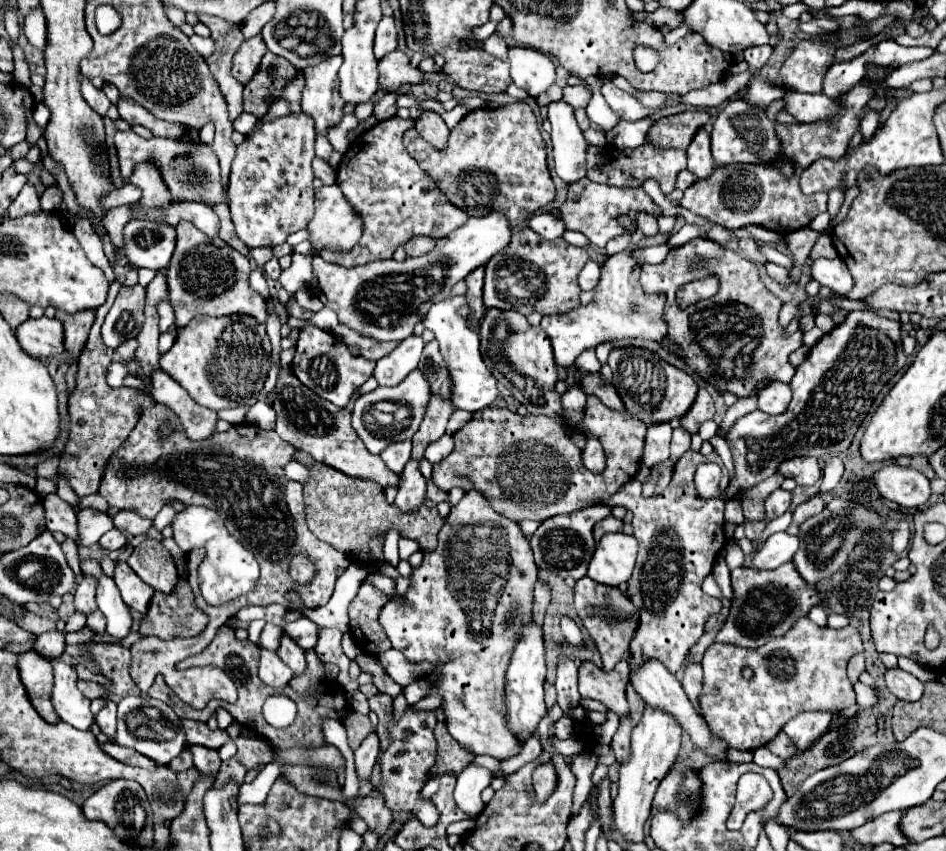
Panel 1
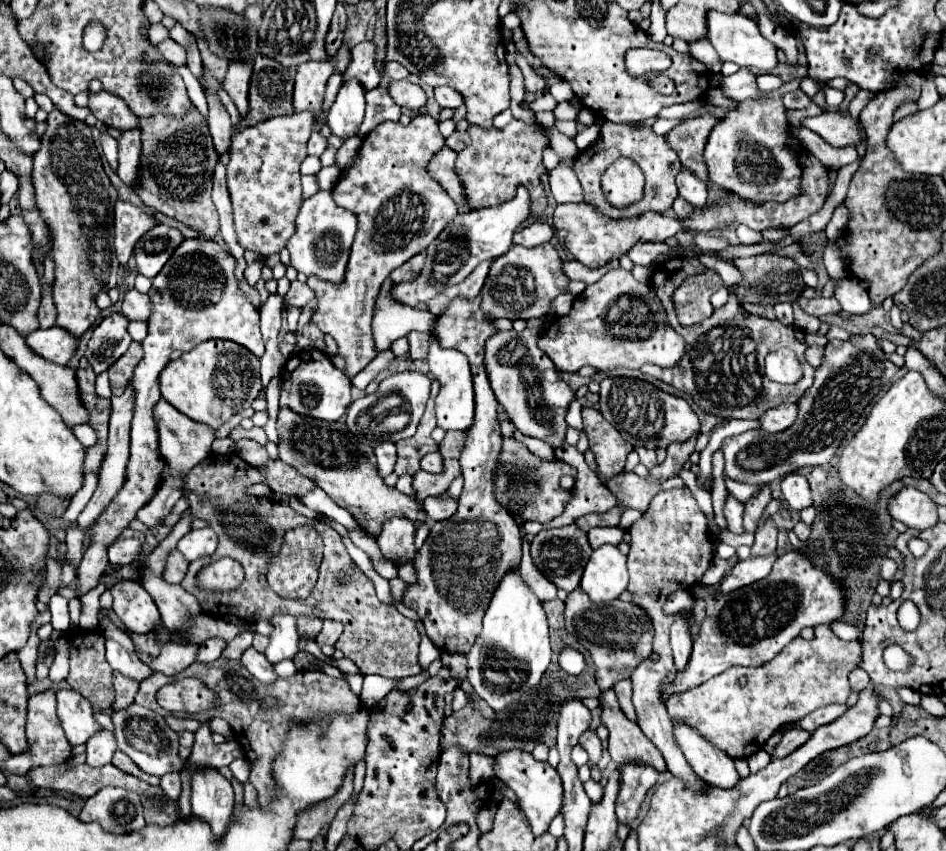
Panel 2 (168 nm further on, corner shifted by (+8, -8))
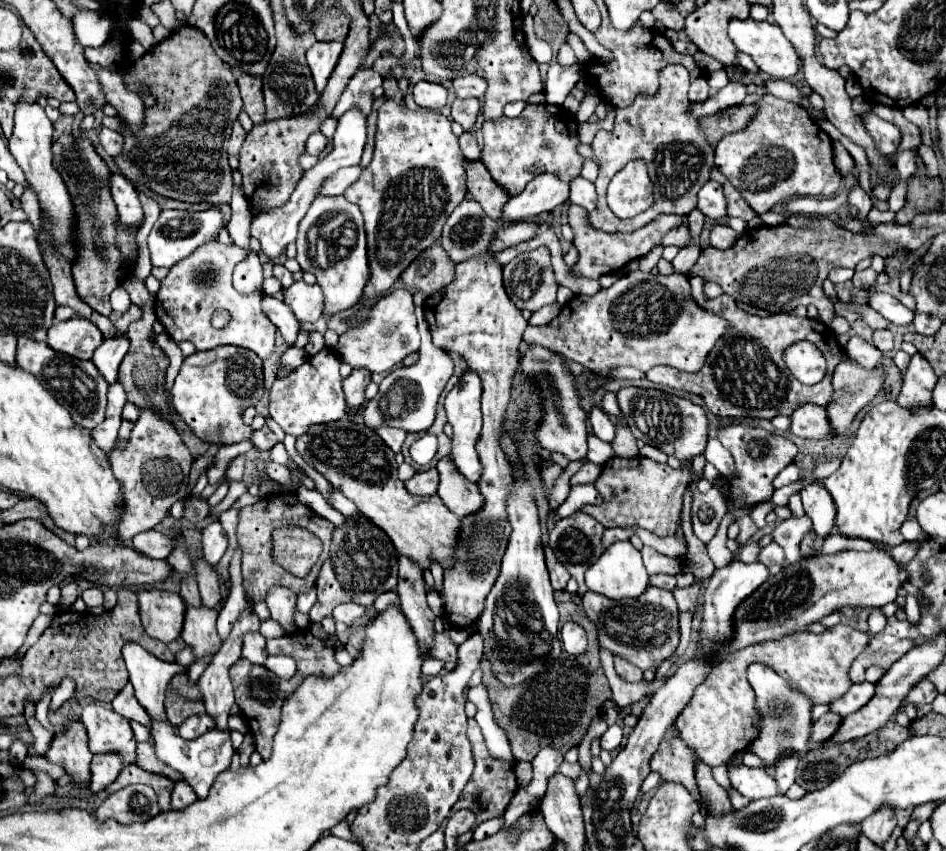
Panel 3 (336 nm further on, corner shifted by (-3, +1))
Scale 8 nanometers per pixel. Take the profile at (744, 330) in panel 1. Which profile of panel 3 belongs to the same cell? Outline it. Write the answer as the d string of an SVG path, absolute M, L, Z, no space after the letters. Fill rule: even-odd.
M700 276L690 278L690 292L692 292L694 302L702 310L714 312L716 316L720 316L728 322L728 334L718 338L712 352L706 356L702 370L690 374L690 372L680 372L670 366L654 366L652 370L646 372L648 380L652 380L656 384L672 386L676 390L698 394L704 398L704 404L708 406L708 410L712 414L726 416L726 418L752 416L752 418L770 420L778 414L790 416L794 412L794 408L798 408L806 402L812 402L818 406L828 404L828 396L832 390L832 386L830 386L832 368L846 356L846 352L844 352L844 348L838 346L834 332L826 324L822 324L820 320L798 318L798 316L784 314L784 312L760 318L760 316L754 316L754 314L742 310L736 304L736 300L728 294L724 294L724 298L708 300L706 294L702 292ZM798 340L810 340L824 354L828 372L820 384L814 384L814 386L800 384L798 380L794 380L794 376L790 376L788 368L782 362L782 350Z

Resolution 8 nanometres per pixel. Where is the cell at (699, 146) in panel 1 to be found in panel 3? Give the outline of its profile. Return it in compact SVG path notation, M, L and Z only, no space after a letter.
M708 180L698 192L698 208L712 220L726 216L726 198L722 194L722 186Z

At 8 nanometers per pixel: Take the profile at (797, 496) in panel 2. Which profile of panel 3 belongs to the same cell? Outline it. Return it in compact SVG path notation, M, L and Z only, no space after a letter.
M814 482L814 484L804 486L800 490L800 496L802 496L806 514L814 522L814 532L818 536L828 536L834 526L834 518L836 518L836 506L828 490L822 484Z

